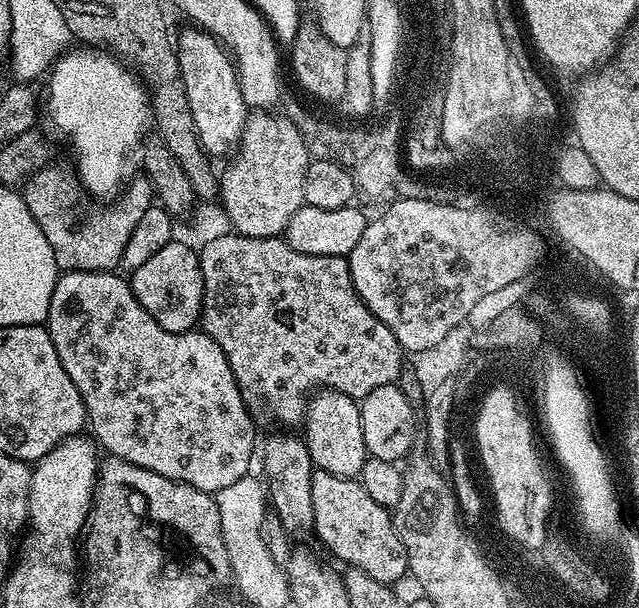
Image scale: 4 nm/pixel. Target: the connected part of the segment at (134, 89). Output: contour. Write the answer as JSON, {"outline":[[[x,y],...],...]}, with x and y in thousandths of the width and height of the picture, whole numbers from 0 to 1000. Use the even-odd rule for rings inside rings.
{"outline":[[[110,81],[106,84],[97,86],[94,89],[94,92],[91,92],[89,97],[81,102],[81,109],[75,115],[74,132],[77,130],[77,155],[74,155],[70,160],[70,179],[74,184],[77,184],[78,202],[83,204],[85,209],[89,211],[91,215],[95,217],[97,222],[102,224],[105,230],[108,230],[108,238],[111,243],[114,243],[114,265],[117,270],[121,270],[121,291],[122,293],[119,291],[119,296],[124,299],[124,304],[125,304],[124,296],[127,296],[128,308],[133,309],[135,314],[139,316],[142,322],[164,324],[164,326],[158,326],[158,327],[171,327],[171,326],[175,326],[180,319],[185,319],[191,313],[191,308],[197,303],[197,299],[200,299],[203,296],[203,293],[207,293],[210,289],[210,286],[213,286],[216,283],[218,253],[222,250],[224,234],[225,234],[230,220],[235,217],[233,202],[235,202],[235,209],[236,209],[236,160],[235,160],[235,155],[230,151],[228,141],[225,138],[222,138],[222,135],[221,135],[222,141],[219,140],[218,135],[214,135],[213,123],[208,122],[205,115],[194,113],[194,110],[189,109],[188,104],[183,102],[182,97],[177,95],[174,89],[163,87],[163,84],[158,81],[114,81],[110,84],[110,87],[108,87],[108,84],[110,84]]]}

